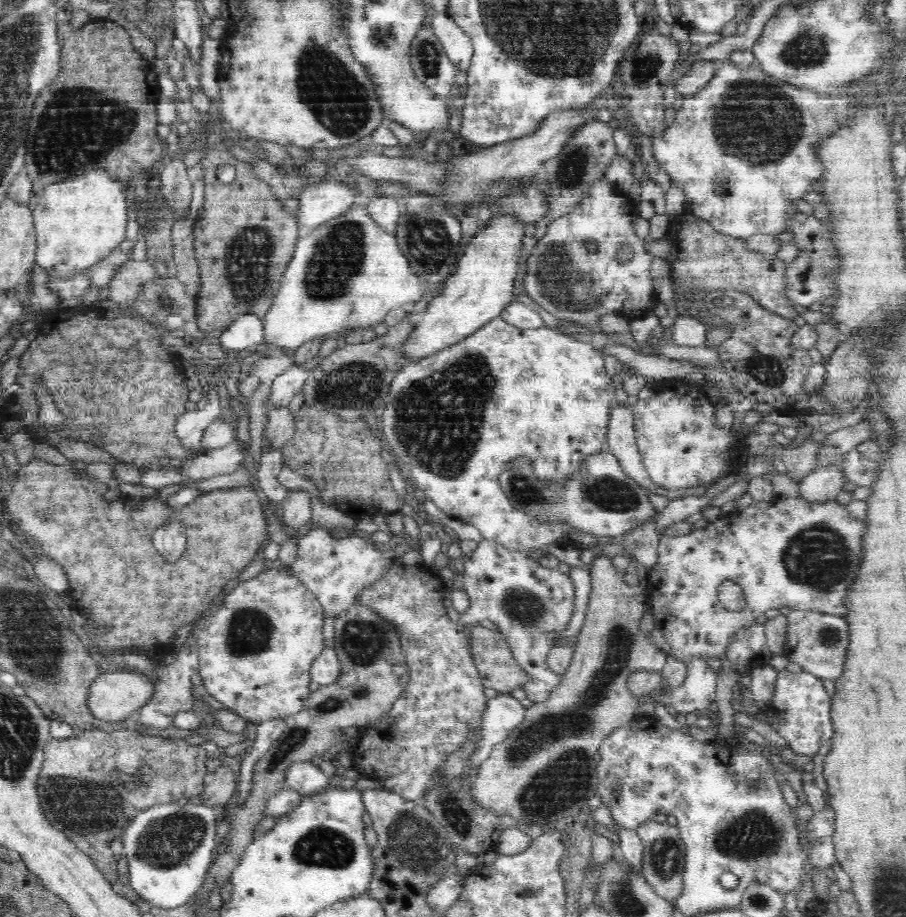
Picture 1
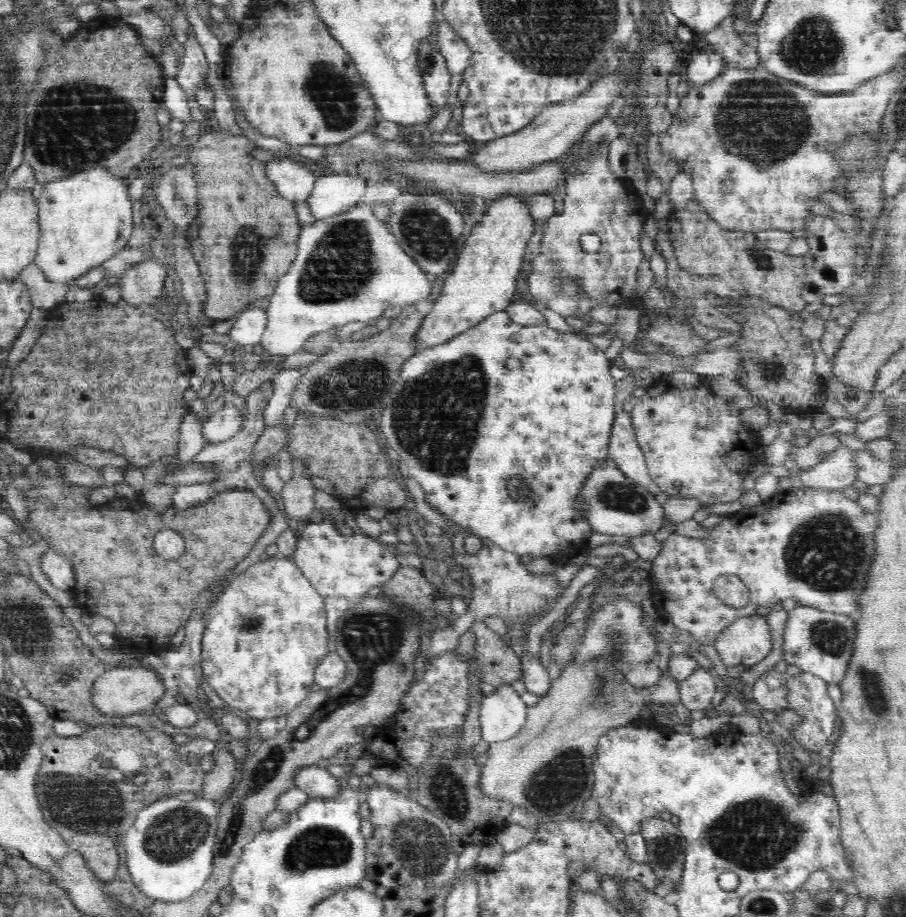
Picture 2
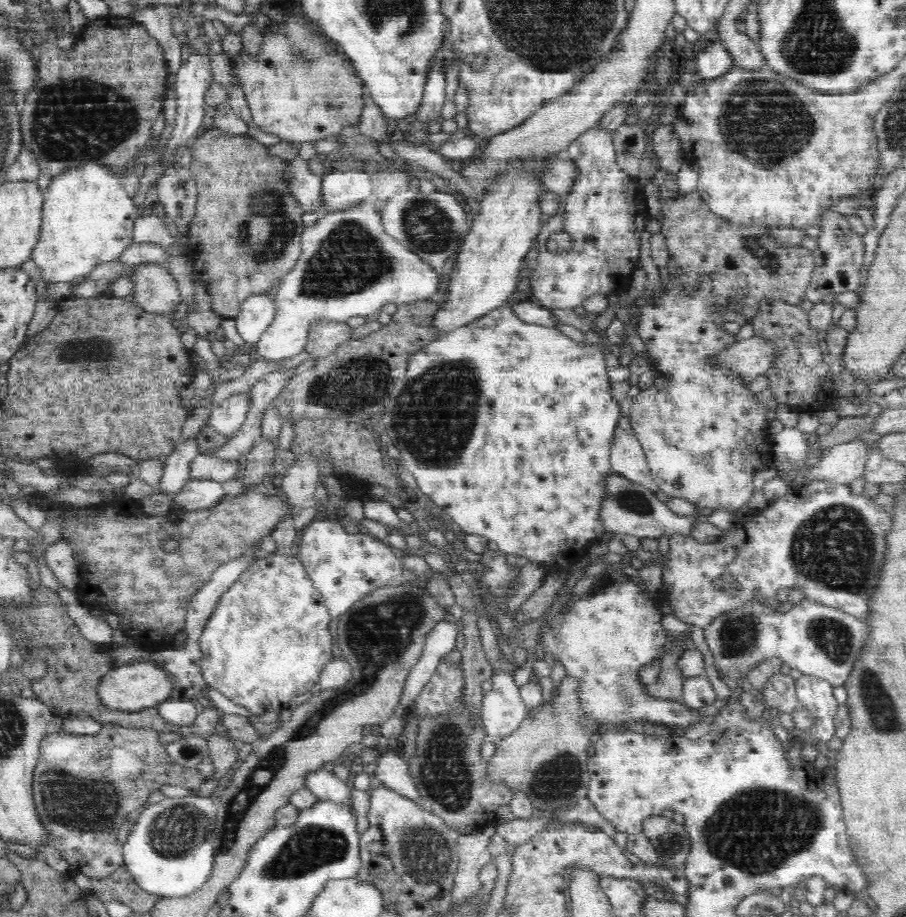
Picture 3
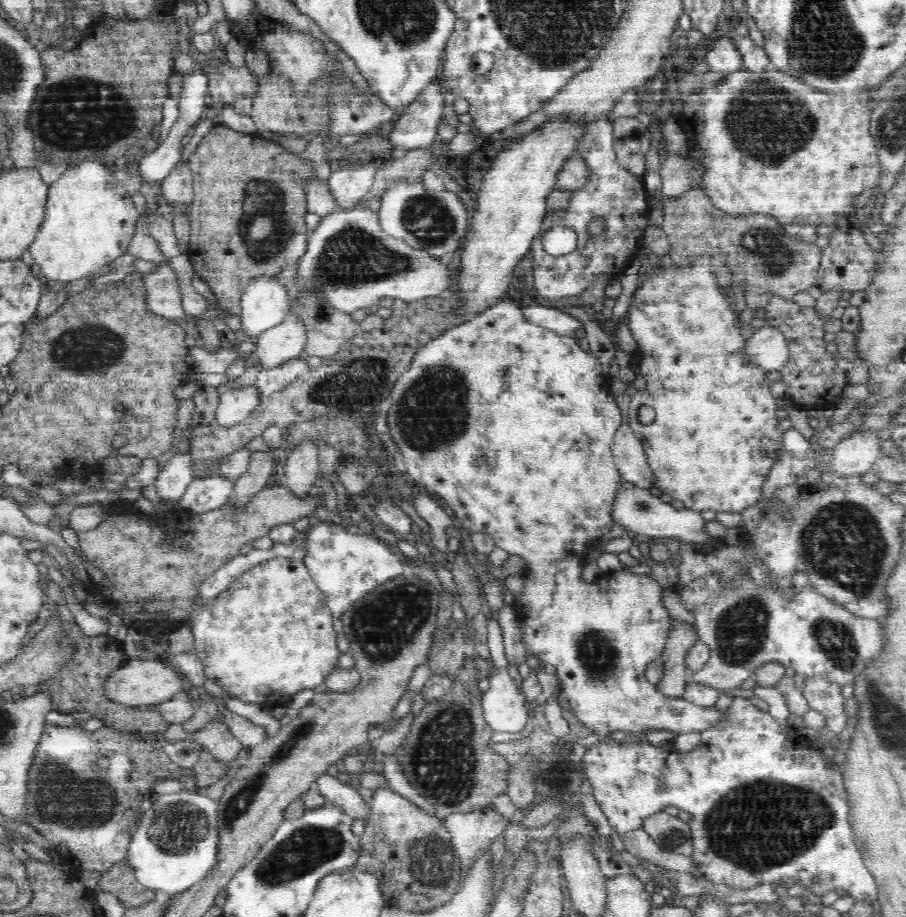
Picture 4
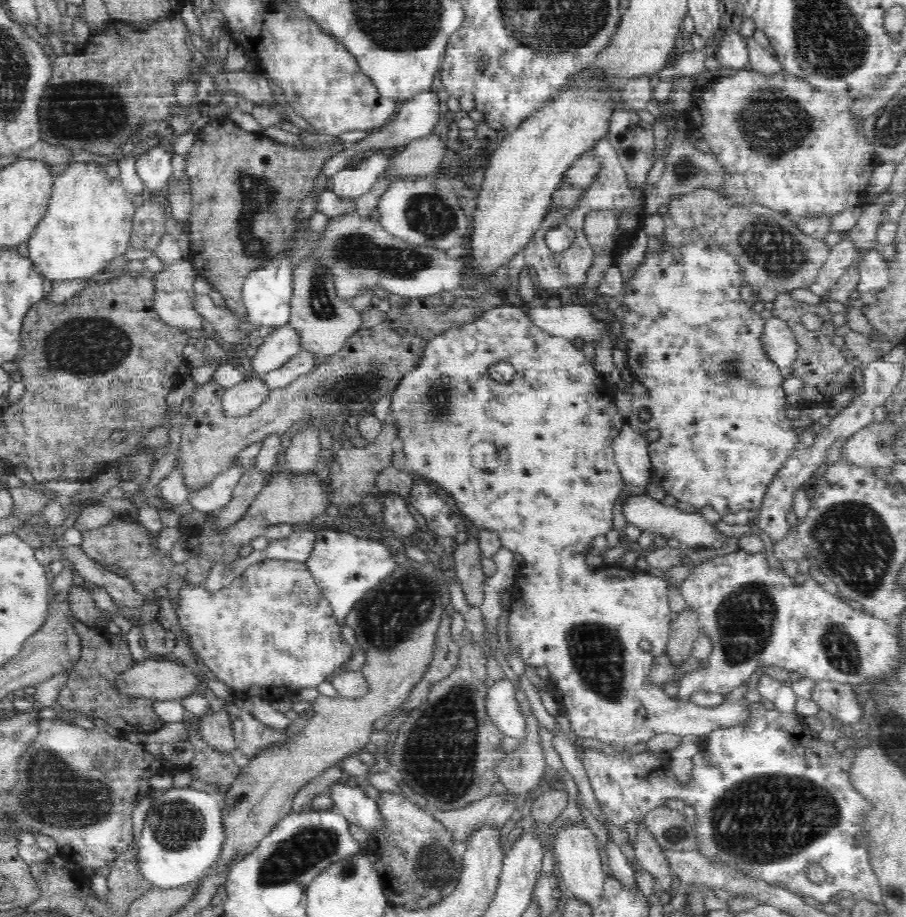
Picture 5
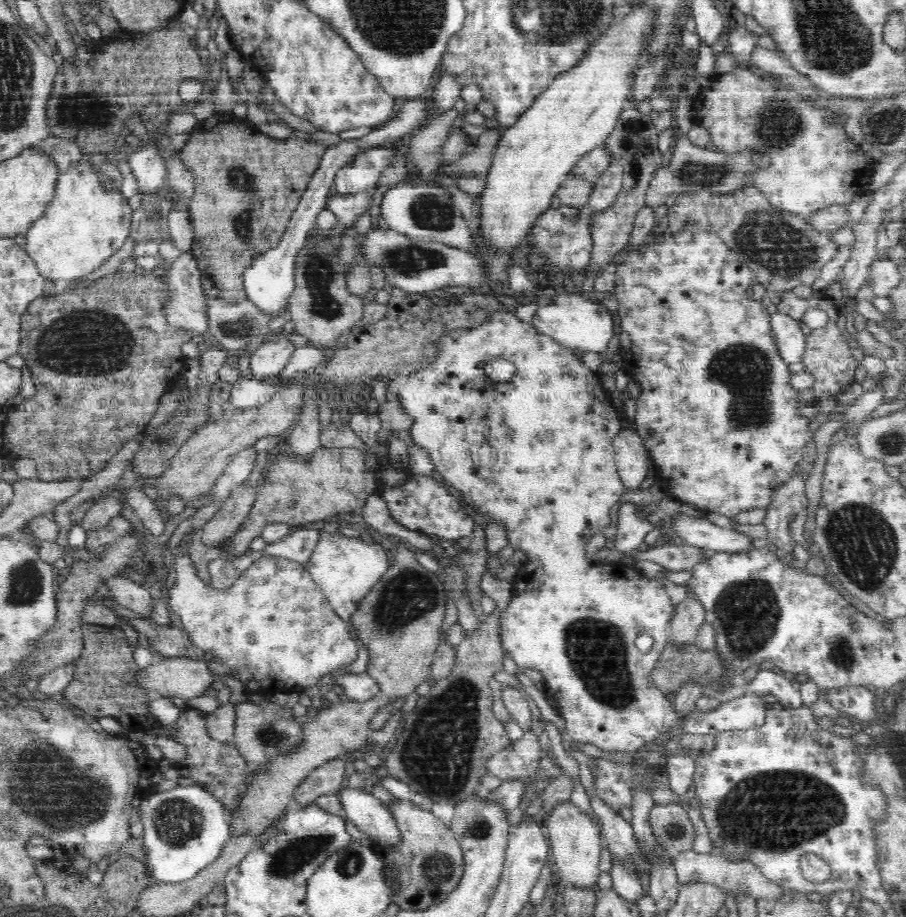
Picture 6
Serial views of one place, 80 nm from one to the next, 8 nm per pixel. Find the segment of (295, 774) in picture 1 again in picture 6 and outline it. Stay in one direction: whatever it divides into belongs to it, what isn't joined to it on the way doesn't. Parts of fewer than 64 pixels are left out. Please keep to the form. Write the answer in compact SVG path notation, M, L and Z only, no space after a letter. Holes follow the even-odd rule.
M345 785L338 793L345 818L368 834L376 846L389 847L400 840L400 829L391 812L369 789L363 791Z

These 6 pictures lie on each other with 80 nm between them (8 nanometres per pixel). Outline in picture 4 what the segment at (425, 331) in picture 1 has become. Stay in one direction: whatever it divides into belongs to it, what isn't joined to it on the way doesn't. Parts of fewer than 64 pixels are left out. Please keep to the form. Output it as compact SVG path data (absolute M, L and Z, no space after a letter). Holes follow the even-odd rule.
M552 122L544 130L524 134L526 138L496 156L492 170L484 175L478 210L455 256L460 261L456 286L465 291L465 308L469 312L484 312L508 292L518 262L530 253L532 240L550 213L546 210L546 198L555 189L556 176L568 156L574 154L574 146L580 147L588 132L584 126L572 128L568 122Z

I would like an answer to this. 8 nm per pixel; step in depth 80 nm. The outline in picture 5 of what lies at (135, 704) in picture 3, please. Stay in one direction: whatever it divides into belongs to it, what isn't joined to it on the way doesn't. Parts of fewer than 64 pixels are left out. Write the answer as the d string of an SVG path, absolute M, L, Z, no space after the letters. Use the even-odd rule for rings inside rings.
M155 658L136 661L130 670L122 672L122 678L116 679L115 684L124 696L146 697L153 702L181 701L200 684L200 680L180 662L174 664L164 662L164 658Z

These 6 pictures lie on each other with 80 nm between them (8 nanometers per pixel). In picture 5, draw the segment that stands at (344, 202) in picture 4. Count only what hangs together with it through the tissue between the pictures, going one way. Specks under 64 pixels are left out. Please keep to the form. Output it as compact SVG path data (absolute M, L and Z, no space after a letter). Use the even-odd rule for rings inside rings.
M377 150L377 153L352 168L344 168L332 176L332 192L344 200L356 200L369 192L372 185L388 168L397 151Z

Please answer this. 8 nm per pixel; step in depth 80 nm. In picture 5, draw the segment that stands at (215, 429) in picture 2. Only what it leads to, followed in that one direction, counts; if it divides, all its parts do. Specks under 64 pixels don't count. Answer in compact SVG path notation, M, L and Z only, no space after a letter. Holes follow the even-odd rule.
M258 376L228 387L222 397L222 410L228 419L248 415L268 398L271 390Z

